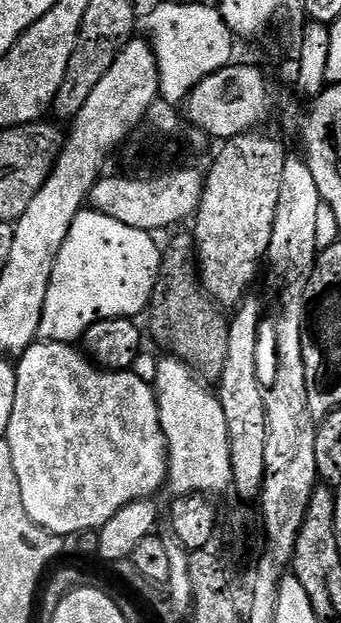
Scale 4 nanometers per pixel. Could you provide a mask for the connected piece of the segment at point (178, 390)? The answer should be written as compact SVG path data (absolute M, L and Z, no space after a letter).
M175 356L159 359L154 389L162 432L168 441L167 485L172 486L171 493L217 496L227 491L232 485L230 440L219 397L208 391L211 389L192 373L184 359Z

